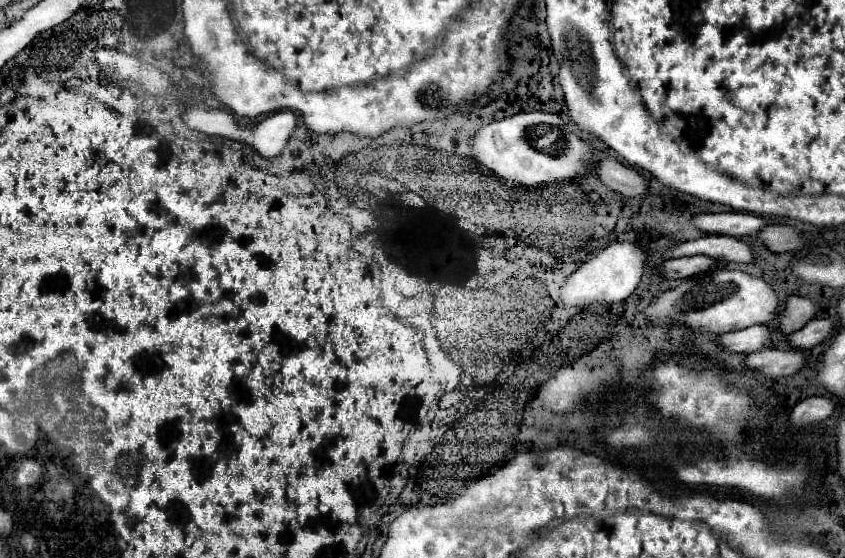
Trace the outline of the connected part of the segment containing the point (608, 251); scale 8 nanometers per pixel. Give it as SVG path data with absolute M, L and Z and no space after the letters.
M613 242L601 250L595 258L581 264L581 268L571 274L561 288L561 300L565 306L587 306L587 304L615 304L623 302L641 282L647 264L647 254L637 242Z

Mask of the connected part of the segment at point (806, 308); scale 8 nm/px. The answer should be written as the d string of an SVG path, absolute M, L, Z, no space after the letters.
M789 296L787 300L789 304L785 304L785 312L781 316L781 332L791 334L801 330L809 320L813 320L819 312L819 306L815 300L811 298L803 298L803 296Z

